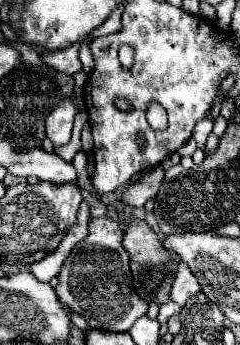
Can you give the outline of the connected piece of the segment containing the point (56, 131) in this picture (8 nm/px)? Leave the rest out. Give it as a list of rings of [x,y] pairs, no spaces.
[[[65,99],[45,119],[45,131],[53,145],[65,145],[71,139],[73,129],[73,117],[77,113],[77,107],[71,99]]]

